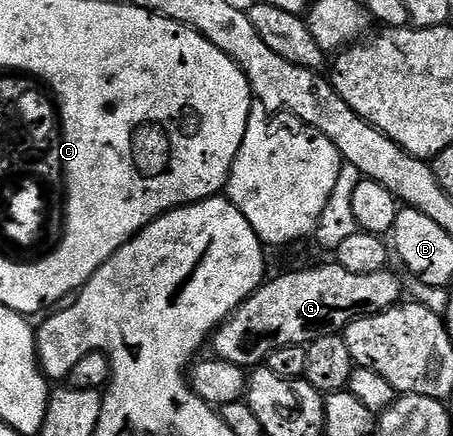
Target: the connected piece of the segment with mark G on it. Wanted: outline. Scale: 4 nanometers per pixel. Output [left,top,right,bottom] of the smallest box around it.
[214,263,403,367]

